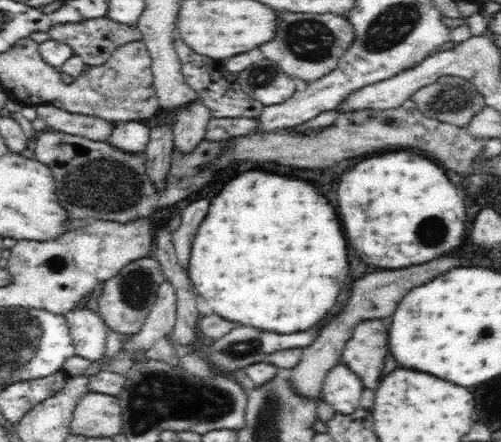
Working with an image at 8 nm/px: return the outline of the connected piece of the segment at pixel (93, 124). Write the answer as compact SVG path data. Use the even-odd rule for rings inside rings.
M41 104L36 108L39 117L45 120L48 129L82 136L89 140L107 141L115 128L111 121L96 115L71 114L52 104Z

